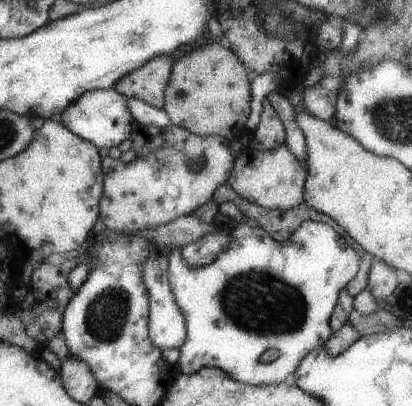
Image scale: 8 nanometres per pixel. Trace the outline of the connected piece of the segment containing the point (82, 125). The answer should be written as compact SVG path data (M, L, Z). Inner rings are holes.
M114 88L96 89L86 93L78 102L66 109L60 119L70 127L70 130L94 142L100 148L114 148L124 140L130 139L132 132L136 130L136 121L128 110L127 100L125 94Z

